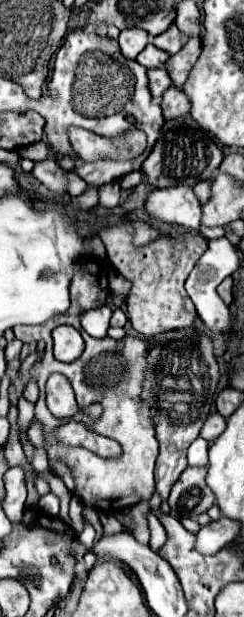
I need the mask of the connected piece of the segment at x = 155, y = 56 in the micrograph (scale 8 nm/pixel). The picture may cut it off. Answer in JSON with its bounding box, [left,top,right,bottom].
[136,43,170,69]

